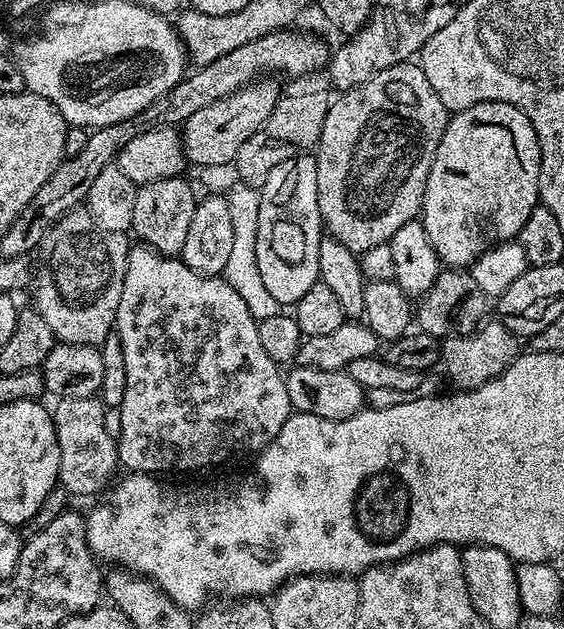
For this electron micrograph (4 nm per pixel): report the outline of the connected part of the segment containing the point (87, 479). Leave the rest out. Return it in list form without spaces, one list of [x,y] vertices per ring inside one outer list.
[[[97,396],[63,397],[57,404],[53,406],[52,416],[60,447],[58,480],[61,488],[71,498],[90,497],[98,492],[101,494],[115,480],[114,472],[120,469],[118,443],[111,426],[110,429],[106,426],[107,406]]]

